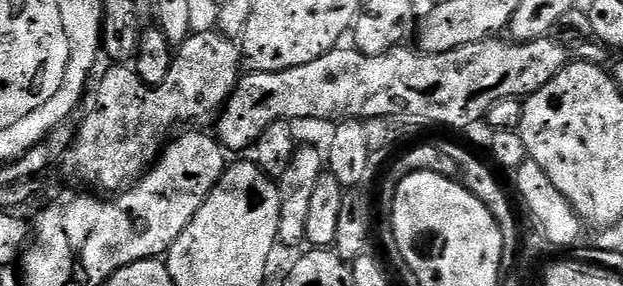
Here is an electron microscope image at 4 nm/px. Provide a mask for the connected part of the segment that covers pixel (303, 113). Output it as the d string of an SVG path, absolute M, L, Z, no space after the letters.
M553 35L536 38L522 43L506 38L481 40L444 54L419 52L413 47L399 46L390 52L369 56L353 46L339 46L328 54L316 58L316 62L304 62L304 66L292 66L292 70L279 72L246 72L239 79L218 114L212 132L227 153L245 153L278 120L351 120L367 121L377 116L411 116L430 124L447 124L450 128L466 128L469 124L485 121L488 110L504 98L525 98L548 86L556 74L564 71L571 63L571 49Z

